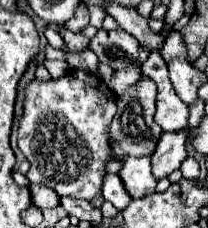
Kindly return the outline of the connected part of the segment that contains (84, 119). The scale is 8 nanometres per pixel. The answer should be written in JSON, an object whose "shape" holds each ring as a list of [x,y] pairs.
{"shape":[[[69,69],[61,79],[49,79],[49,81],[39,81],[33,79],[27,89],[25,89],[25,101],[23,101],[23,113],[19,117],[19,133],[17,133],[17,145],[25,159],[31,163],[27,179],[31,183],[41,183],[51,189],[55,189],[61,197],[73,197],[73,199],[87,199],[91,201],[101,193],[101,183],[105,175],[105,161],[109,159],[109,147],[111,147],[111,157],[121,163],[119,177],[123,181],[123,187],[133,199],[139,199],[143,195],[153,193],[157,181],[151,175],[151,165],[149,157],[131,157],[127,155],[113,139],[109,139],[109,123],[117,111],[115,105],[115,95],[109,91],[109,87],[93,73],[81,71],[81,69]]]}

